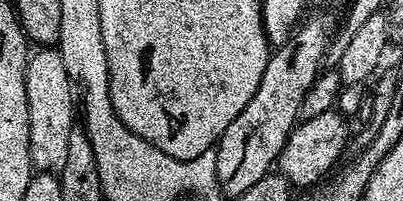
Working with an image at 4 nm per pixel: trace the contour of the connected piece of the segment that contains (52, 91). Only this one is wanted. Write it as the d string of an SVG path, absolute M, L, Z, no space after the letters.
M38 48L26 60L29 115L29 160L41 173L57 173L67 161L68 138L75 125L75 89L64 68L60 51L56 48Z

